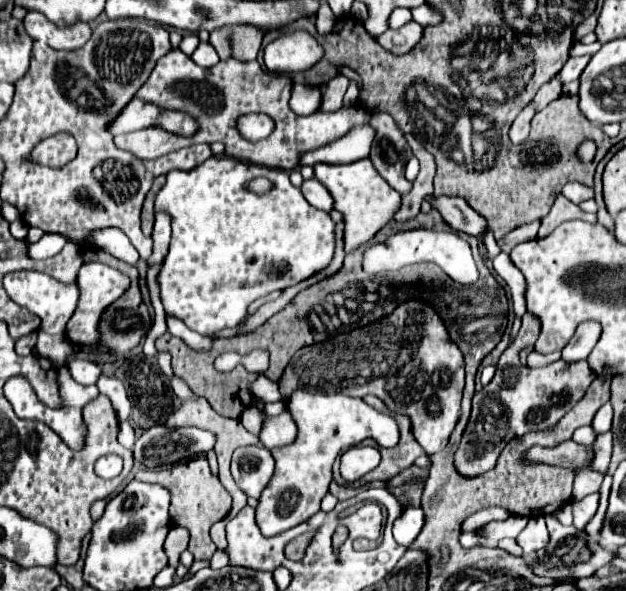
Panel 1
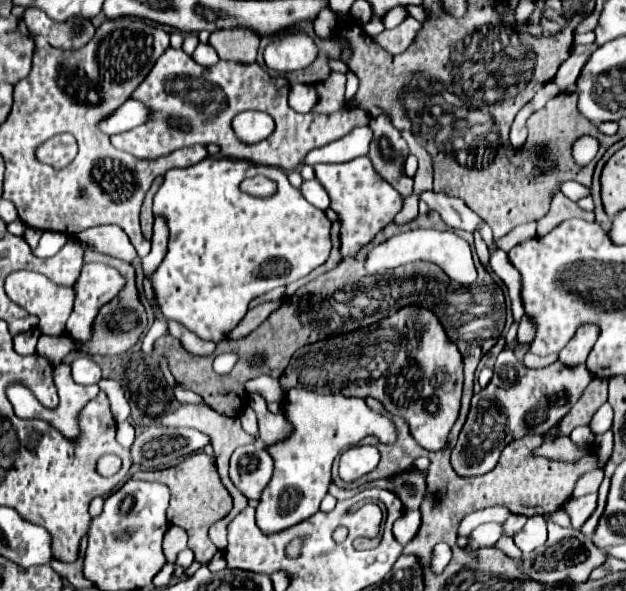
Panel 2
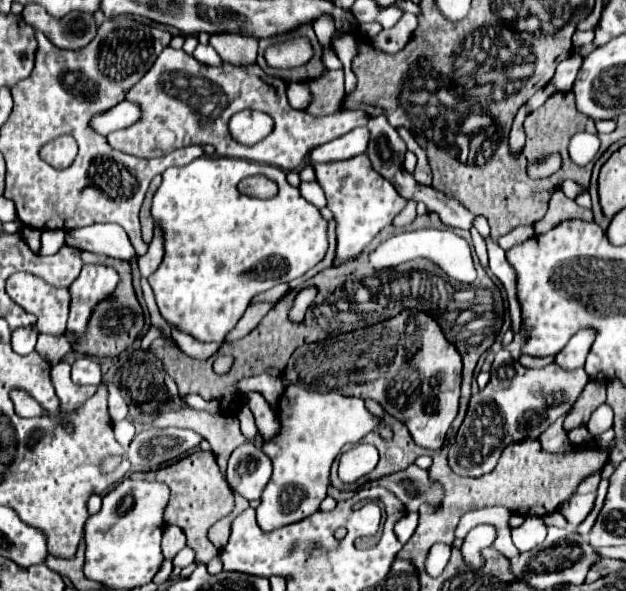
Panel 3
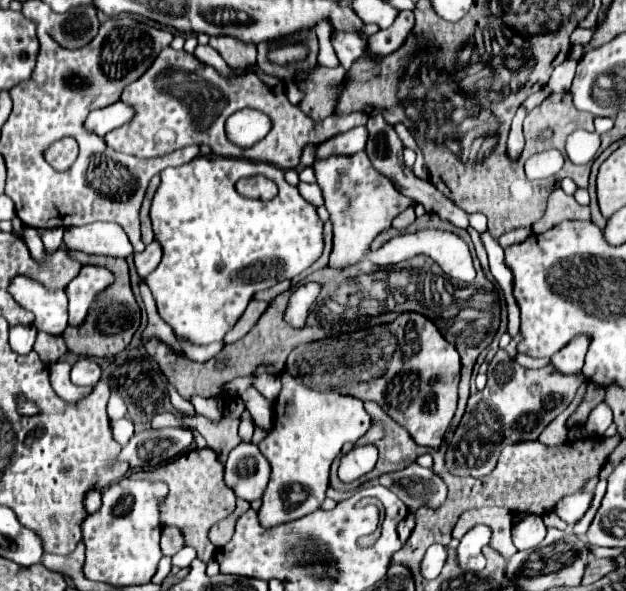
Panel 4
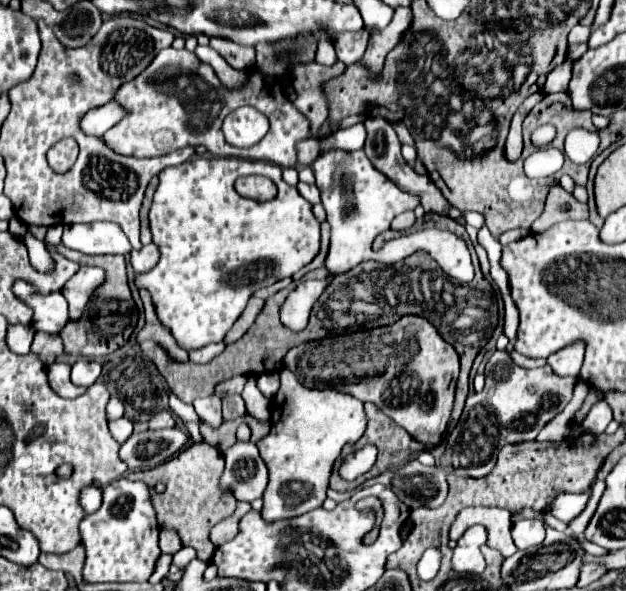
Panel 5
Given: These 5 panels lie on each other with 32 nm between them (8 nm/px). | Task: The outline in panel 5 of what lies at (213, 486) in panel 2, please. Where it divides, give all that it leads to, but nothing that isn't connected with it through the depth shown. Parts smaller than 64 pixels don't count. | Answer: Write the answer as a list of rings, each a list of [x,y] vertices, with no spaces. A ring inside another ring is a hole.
[[[194,442],[188,448],[184,448],[180,454],[172,456],[170,460],[166,460],[156,468],[126,474],[128,480],[140,480],[146,486],[150,486],[148,490],[160,528],[176,530],[182,540],[182,546],[192,546],[196,550],[196,556],[204,562],[208,562],[210,556],[214,554],[214,544],[210,542],[212,526],[228,518],[236,508],[234,496],[218,488],[218,476],[222,474],[222,464],[224,460],[218,448],[210,446],[208,442]],[[158,482],[166,484],[164,492],[154,490]]]

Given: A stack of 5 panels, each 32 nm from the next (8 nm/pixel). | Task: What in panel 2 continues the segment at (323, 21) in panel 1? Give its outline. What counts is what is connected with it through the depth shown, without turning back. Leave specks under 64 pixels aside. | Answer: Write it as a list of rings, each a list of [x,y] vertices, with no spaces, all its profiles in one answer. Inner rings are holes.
[[[322,10],[320,16],[318,16],[318,20],[314,20],[314,30],[322,40],[328,40],[335,33],[336,28],[337,16],[334,16],[332,10],[330,12]]]

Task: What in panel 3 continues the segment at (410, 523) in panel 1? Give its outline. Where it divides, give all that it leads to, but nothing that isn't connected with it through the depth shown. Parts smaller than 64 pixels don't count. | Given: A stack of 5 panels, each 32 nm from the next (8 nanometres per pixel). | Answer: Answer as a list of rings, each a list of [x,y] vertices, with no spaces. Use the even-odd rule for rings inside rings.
[[[408,512],[408,514],[398,522],[398,526],[394,526],[394,532],[396,532],[396,536],[398,536],[398,540],[400,540],[402,544],[406,544],[408,538],[414,534],[416,524],[418,524],[418,512]]]

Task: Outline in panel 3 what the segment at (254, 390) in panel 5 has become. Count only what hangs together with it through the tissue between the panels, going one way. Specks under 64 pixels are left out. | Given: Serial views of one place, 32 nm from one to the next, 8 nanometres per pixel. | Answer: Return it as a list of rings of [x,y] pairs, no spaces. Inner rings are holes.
[[[246,392],[242,396],[244,404],[252,410],[254,418],[256,418],[256,426],[260,430],[260,434],[264,436],[264,440],[272,438],[278,430],[280,430],[280,422],[278,422],[278,416],[276,412],[270,408],[270,404],[264,400],[262,394],[258,392]]]

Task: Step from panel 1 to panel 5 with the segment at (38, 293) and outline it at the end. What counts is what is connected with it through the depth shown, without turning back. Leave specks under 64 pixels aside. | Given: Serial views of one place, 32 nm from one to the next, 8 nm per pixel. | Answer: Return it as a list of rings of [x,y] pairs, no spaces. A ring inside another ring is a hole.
[[[18,280],[14,284],[14,294],[18,294],[34,310],[32,324],[36,330],[58,334],[68,322],[68,302],[62,292],[50,292],[42,296],[36,292],[36,288]]]

